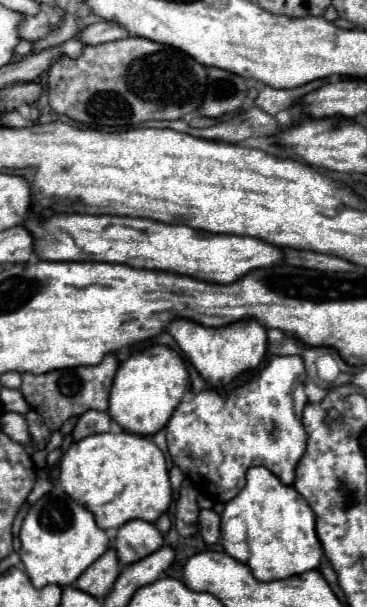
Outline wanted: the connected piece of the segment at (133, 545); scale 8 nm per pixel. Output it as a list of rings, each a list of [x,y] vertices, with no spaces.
[[[127,521],[115,535],[113,549],[119,555],[123,565],[135,563],[151,553],[155,553],[163,545],[163,535],[149,521]]]

